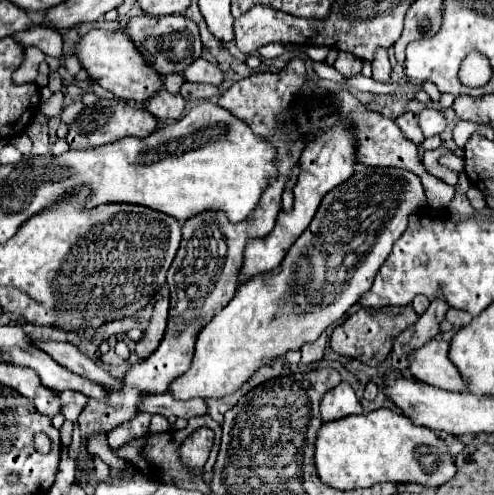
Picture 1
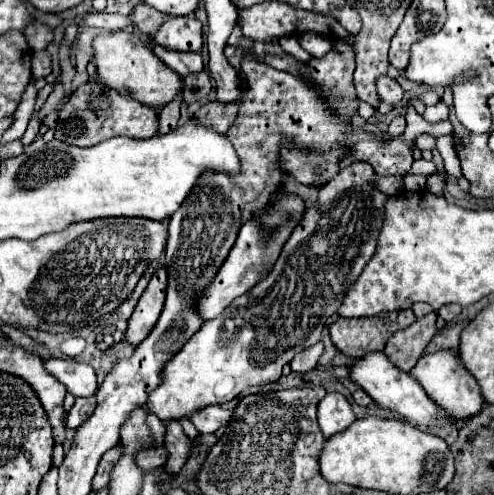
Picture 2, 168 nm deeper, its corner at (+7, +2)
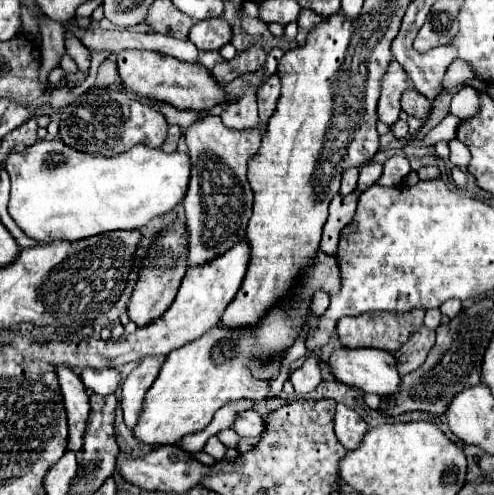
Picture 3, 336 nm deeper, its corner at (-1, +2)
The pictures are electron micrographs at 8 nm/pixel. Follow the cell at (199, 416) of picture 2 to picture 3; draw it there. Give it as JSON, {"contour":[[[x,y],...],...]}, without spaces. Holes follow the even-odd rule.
{"contour":[[[244,411],[232,427],[240,437],[258,437],[264,431],[264,421],[256,411]]]}

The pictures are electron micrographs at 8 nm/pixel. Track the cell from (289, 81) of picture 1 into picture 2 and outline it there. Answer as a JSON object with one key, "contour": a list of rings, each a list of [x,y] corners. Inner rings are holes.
{"contour":[[[210,101],[196,111],[196,117],[200,117],[200,121],[204,123],[210,123],[220,133],[226,133],[226,129],[230,129],[232,123],[236,121],[238,107],[240,107],[240,101],[234,101],[234,103]]]}

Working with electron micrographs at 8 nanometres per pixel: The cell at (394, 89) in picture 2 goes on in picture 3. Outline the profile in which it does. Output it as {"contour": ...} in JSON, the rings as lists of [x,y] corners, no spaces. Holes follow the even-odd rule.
{"contour":[[[408,89],[408,91],[404,91],[404,97],[402,97],[402,109],[408,115],[412,115],[412,117],[416,117],[416,119],[422,121],[422,119],[426,119],[430,115],[432,103],[422,93]]]}

